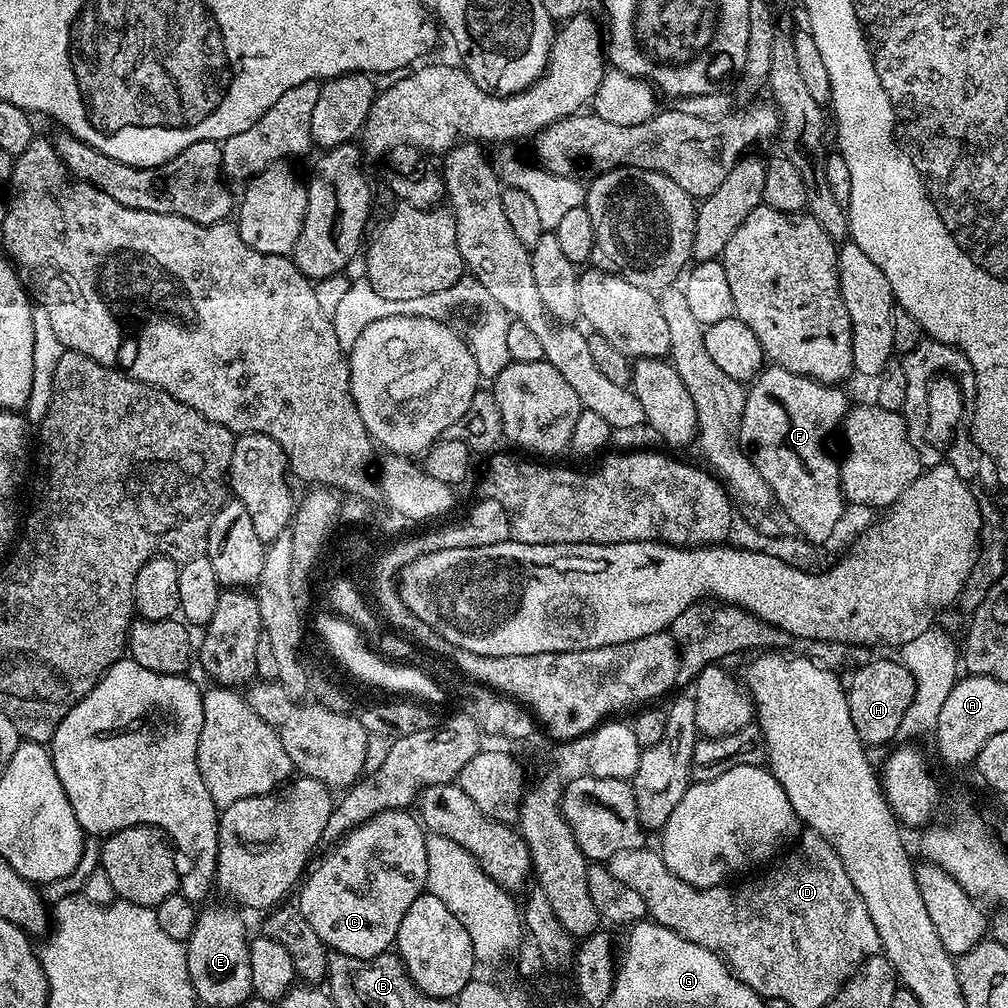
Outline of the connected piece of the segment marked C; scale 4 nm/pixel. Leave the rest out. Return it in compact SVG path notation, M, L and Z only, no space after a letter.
M411 811L379 812L362 826L353 828L316 869L303 877L299 885L300 900L298 907L302 918L310 922L314 934L322 938L322 942L332 952L341 952L350 958L373 960L395 945L398 926L402 926L402 918L406 918L406 910L414 898L425 891L428 883L426 870L426 829Z

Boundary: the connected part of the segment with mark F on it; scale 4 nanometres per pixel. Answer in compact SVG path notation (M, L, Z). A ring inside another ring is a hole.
M768 366L751 381L744 397L744 413L740 423L739 443L746 449L753 466L766 478L772 491L772 499L788 515L795 531L813 546L824 544L836 532L844 516L846 501L840 488L840 466L837 457L828 453L824 443L832 431L841 427L848 414L850 401L843 387L834 384L820 384L802 374L794 374L785 368Z

